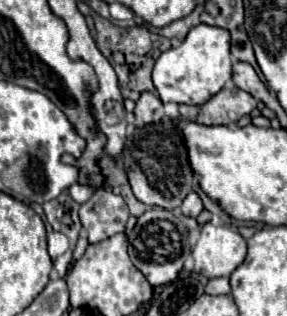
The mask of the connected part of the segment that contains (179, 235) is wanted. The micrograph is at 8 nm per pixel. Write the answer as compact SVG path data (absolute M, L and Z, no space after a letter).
M150 208L138 216L134 230L128 234L128 254L132 264L146 276L152 286L162 286L172 282L182 270L186 258L190 256L190 242L186 226L164 208Z

